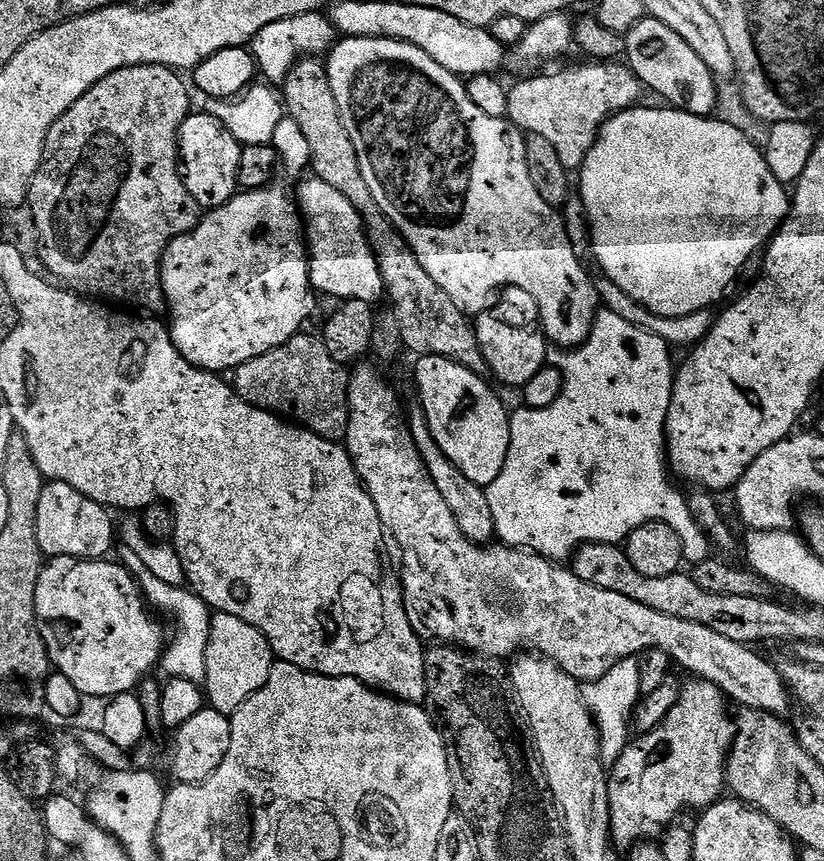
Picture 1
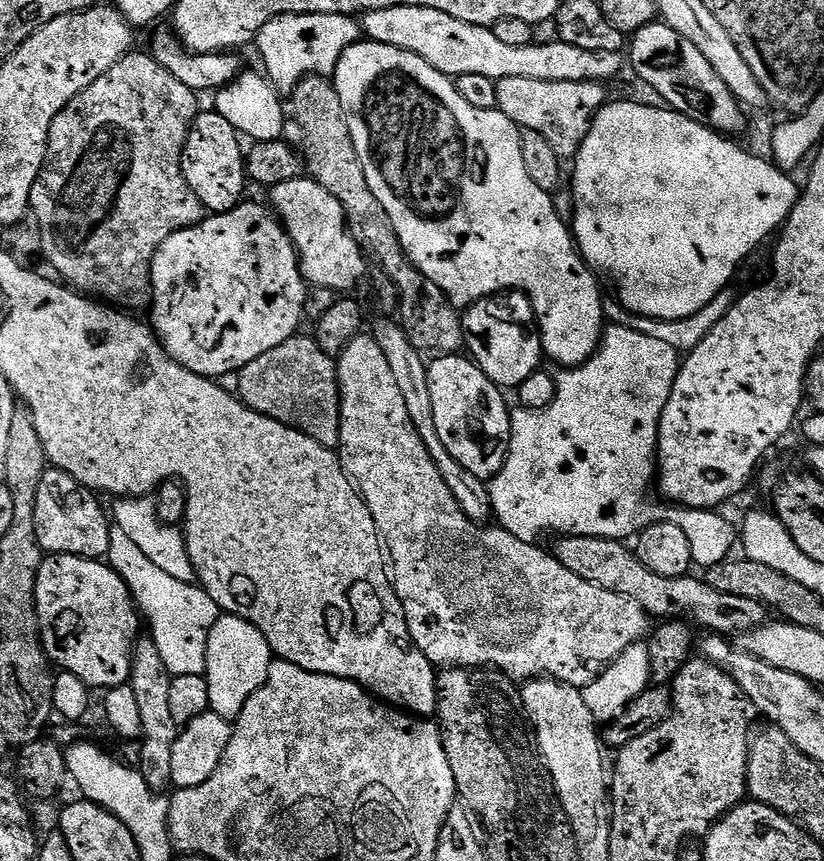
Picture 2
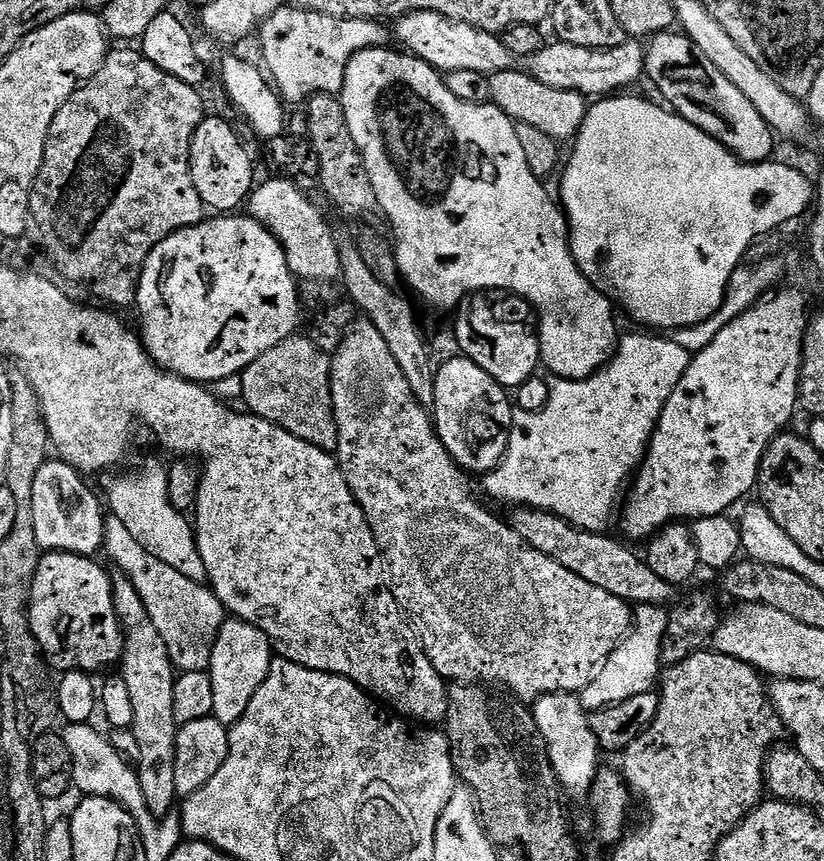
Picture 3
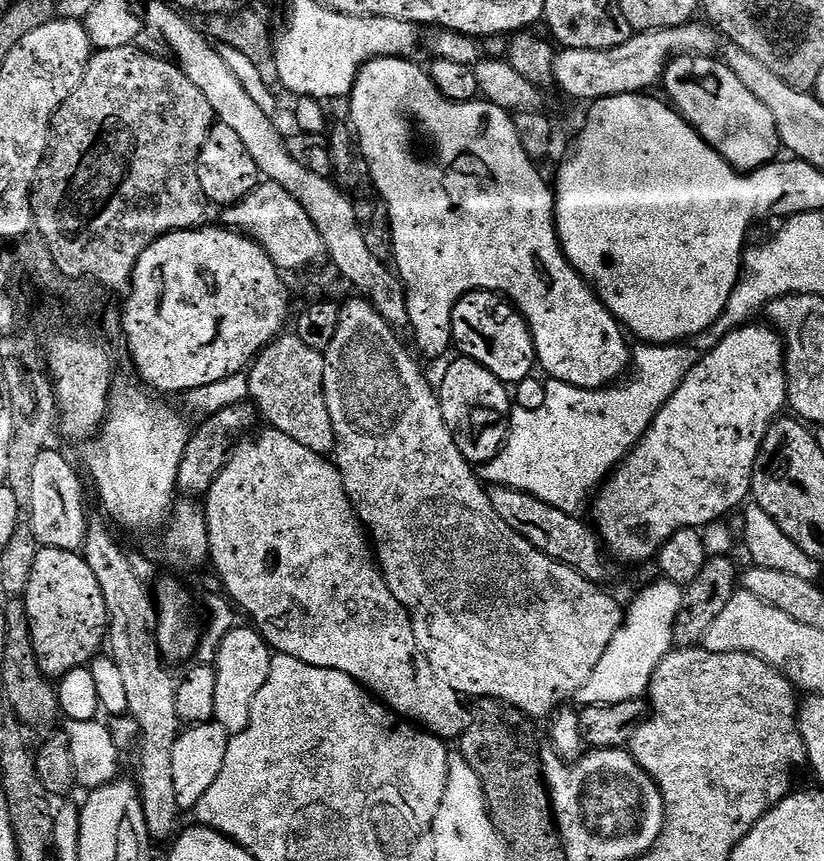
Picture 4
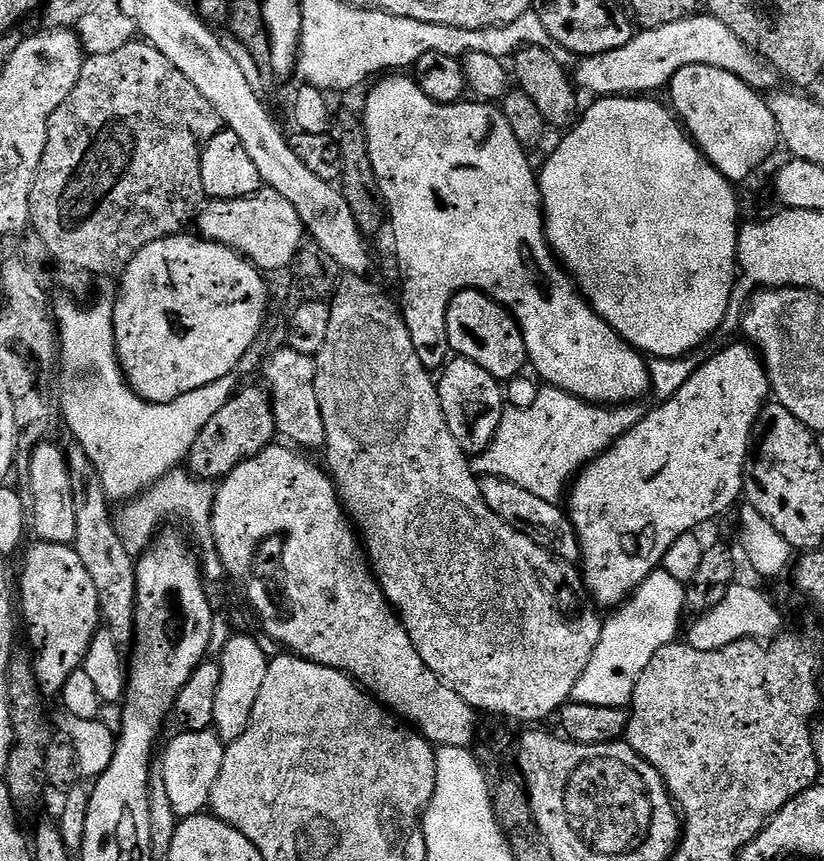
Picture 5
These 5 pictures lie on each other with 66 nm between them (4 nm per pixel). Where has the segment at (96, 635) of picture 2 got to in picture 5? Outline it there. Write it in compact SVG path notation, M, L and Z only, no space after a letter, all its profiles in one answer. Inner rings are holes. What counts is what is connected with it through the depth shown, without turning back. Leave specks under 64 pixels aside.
M43 542L33 543L33 548L24 556L24 569L20 572L20 600L18 596L18 608L24 611L24 620L22 616L22 624L28 627L28 640L32 643L30 652L32 655L32 665L36 671L38 678L38 686L45 697L59 697L63 693L66 686L66 678L70 678L70 674L81 671L84 659L86 658L86 650L90 650L90 642L94 638L94 634L101 627L102 617L100 614L100 603L98 602L98 590L94 590L94 581L90 578L90 574L86 574L86 566L82 566L82 558L78 558L75 547L70 544L45 544Z

